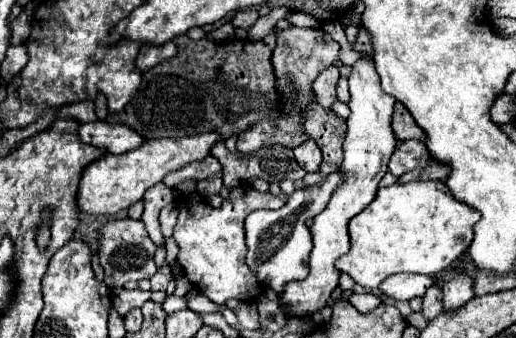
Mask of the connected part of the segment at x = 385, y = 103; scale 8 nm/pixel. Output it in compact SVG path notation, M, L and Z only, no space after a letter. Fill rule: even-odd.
M366 56L352 66L350 80L350 116L346 118L346 138L342 144L344 160L340 174L344 176L340 190L334 192L328 206L314 218L314 224L310 228L314 248L310 252L310 274L304 280L288 282L280 294L280 306L286 310L290 318L302 318L312 316L318 310L322 310L334 288L338 286L340 272L334 268L334 262L346 254L346 238L348 238L348 222L356 214L360 214L376 196L378 182L388 172L388 160L396 148L396 136L390 128L392 122L392 110L394 110L394 98L388 96L380 84L374 84L374 62Z

